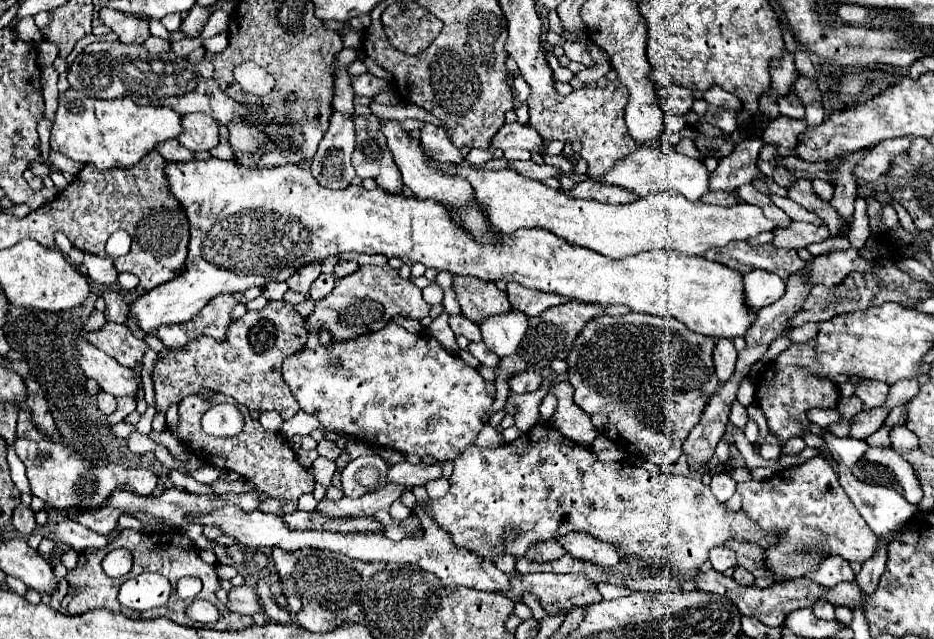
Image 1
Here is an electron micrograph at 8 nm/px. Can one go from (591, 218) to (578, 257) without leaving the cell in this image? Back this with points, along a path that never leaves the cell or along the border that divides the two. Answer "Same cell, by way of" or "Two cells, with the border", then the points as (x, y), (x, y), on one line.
Two cells, with the border (531, 229), (546, 229), (557, 237), (568, 241), (571, 245), (591, 249), (591, 251), (596, 251), (611, 259), (623, 260), (637, 255)

